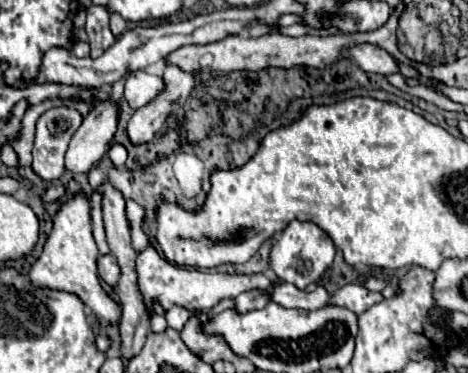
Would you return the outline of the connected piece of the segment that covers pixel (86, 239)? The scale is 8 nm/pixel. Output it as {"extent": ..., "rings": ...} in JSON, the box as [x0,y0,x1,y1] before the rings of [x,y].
{"extent":[29,193,121,325],"rings":[[[69,193],[67,199],[61,203],[57,213],[53,215],[53,229],[45,239],[43,251],[39,259],[33,263],[29,271],[29,279],[33,285],[49,287],[49,289],[61,289],[67,293],[75,293],[87,307],[93,309],[99,321],[107,325],[117,325],[121,319],[121,309],[117,301],[101,287],[99,275],[97,275],[97,245],[91,235],[91,205],[89,197],[79,193]]]}

